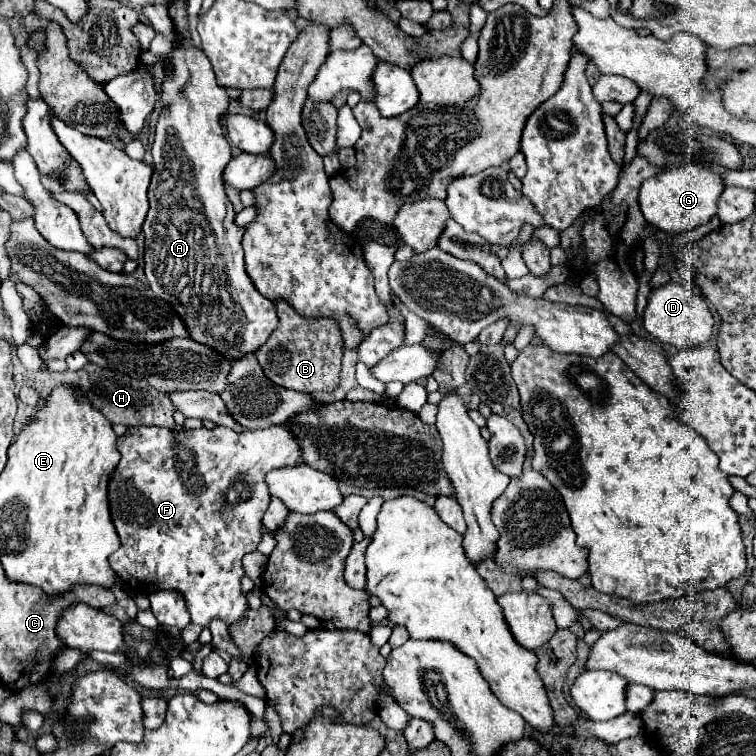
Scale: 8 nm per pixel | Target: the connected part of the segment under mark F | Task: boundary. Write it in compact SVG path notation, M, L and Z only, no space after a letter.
M281 424L281 426L269 426L265 430L233 432L231 428L223 428L223 426L215 426L211 430L205 426L199 430L169 430L169 428L157 428L157 426L137 426L137 428L129 428L127 434L117 440L117 448L121 454L121 462L115 468L109 482L109 502L111 502L111 518L117 528L121 546L117 552L109 556L109 566L115 570L117 576L127 580L133 592L149 596L157 590L179 590L185 596L187 610L193 612L193 624L201 628L207 628L213 620L221 620L227 626L233 626L235 622L245 620L245 612L249 610L249 604L247 604L247 596L241 592L241 578L245 576L241 558L253 552L261 540L261 518L269 506L269 490L265 484L265 474L269 470L275 470L281 466L295 466L301 462L301 450L297 446L297 440L289 432L289 428Z

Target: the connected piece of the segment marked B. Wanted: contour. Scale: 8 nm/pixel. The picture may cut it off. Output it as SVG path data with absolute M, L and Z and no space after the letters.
M279 300L275 306L279 316L279 328L255 352L265 376L277 386L307 394L335 390L339 386L341 356L343 356L343 338L339 326L335 326L335 320L327 318L319 318L313 322L305 320L283 300Z

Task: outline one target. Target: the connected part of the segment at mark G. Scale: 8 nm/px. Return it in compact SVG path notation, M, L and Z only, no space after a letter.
M683 166L677 170L665 170L659 176L647 178L639 190L639 206L649 224L659 230L685 234L701 224L707 224L717 214L717 200L725 184L717 172L703 166Z

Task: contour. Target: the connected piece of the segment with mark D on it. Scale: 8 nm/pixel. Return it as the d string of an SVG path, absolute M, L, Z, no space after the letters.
M667 282L663 286L657 286L651 290L651 294L647 298L643 326L659 342L671 344L681 350L695 348L695 346L705 344L711 338L713 324L715 324L715 320L713 320L709 306L707 306L707 300L681 284Z

